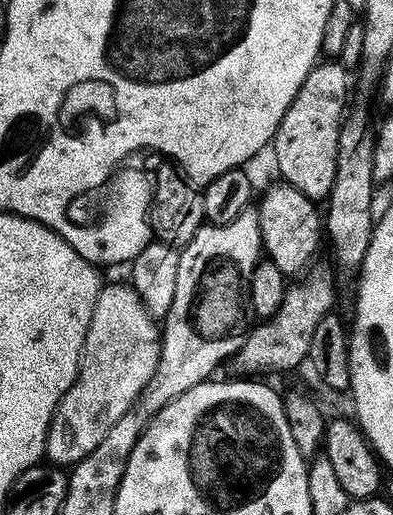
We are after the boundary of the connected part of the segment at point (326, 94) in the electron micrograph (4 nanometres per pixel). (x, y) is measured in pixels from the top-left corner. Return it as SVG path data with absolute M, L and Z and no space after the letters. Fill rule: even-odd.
M322 60L315 64L304 84L300 84L300 92L296 92L288 112L284 112L272 139L274 162L282 173L279 174L281 181L315 200L329 199L336 180L338 133L348 110L346 75L347 68L338 60Z

